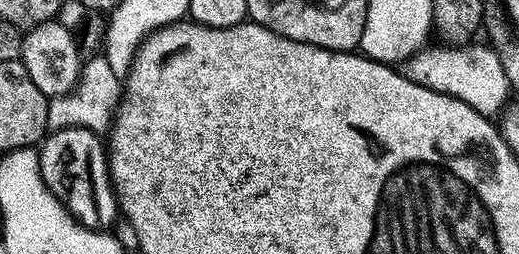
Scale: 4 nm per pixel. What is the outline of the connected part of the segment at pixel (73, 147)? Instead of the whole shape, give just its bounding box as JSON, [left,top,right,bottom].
[39,128,118,232]

